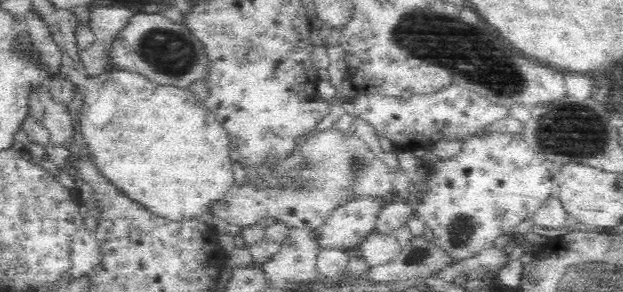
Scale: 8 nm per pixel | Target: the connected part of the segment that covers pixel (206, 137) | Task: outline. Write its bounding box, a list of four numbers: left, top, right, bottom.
[75,67,234,222]

